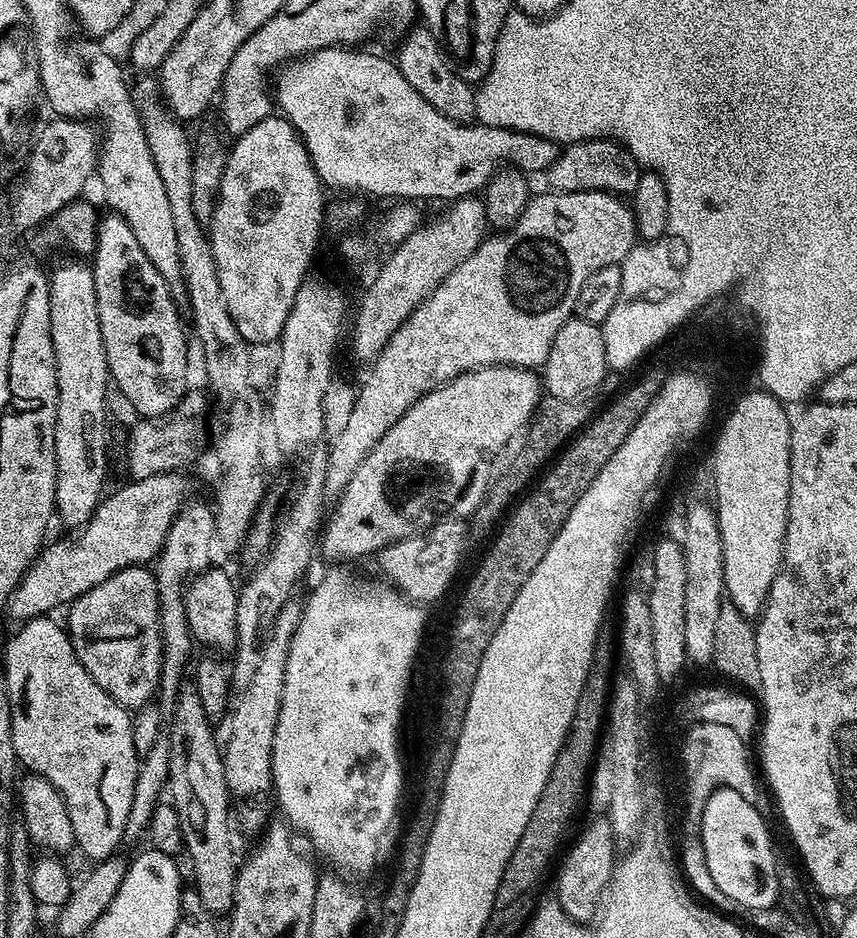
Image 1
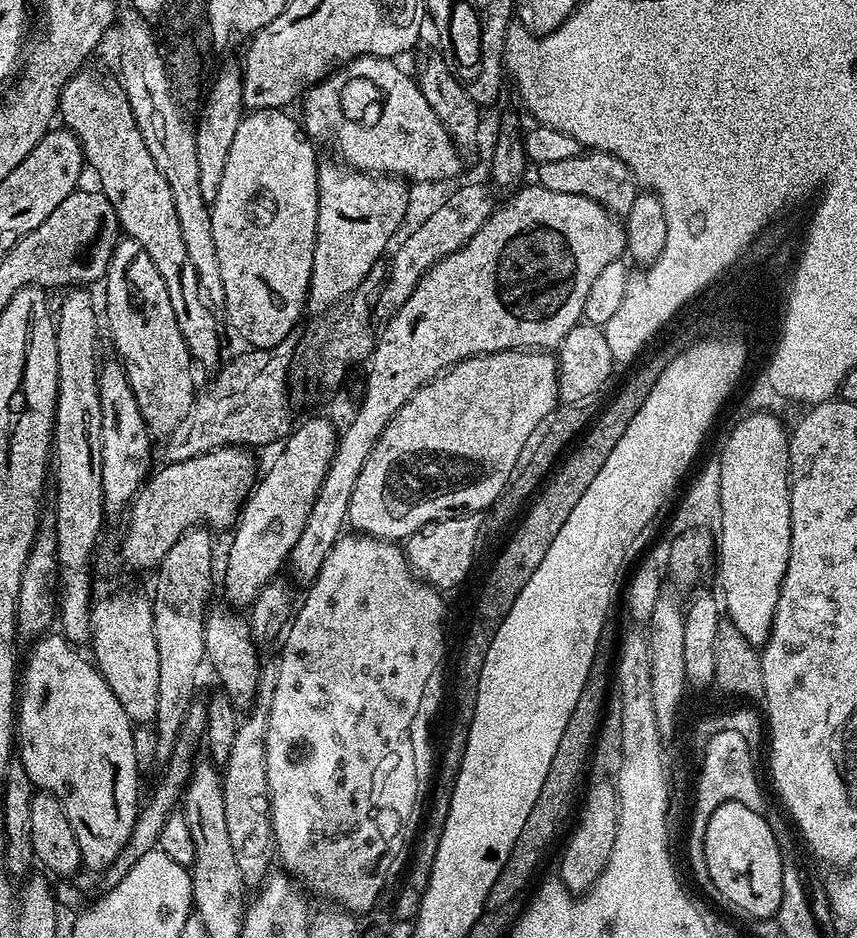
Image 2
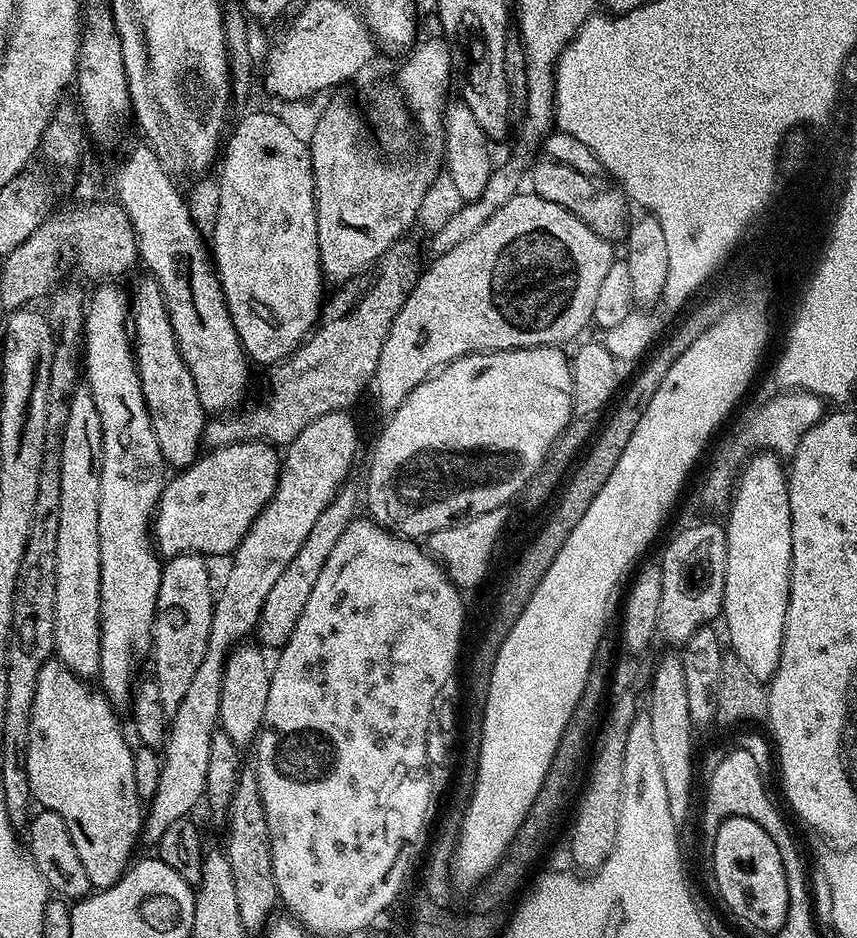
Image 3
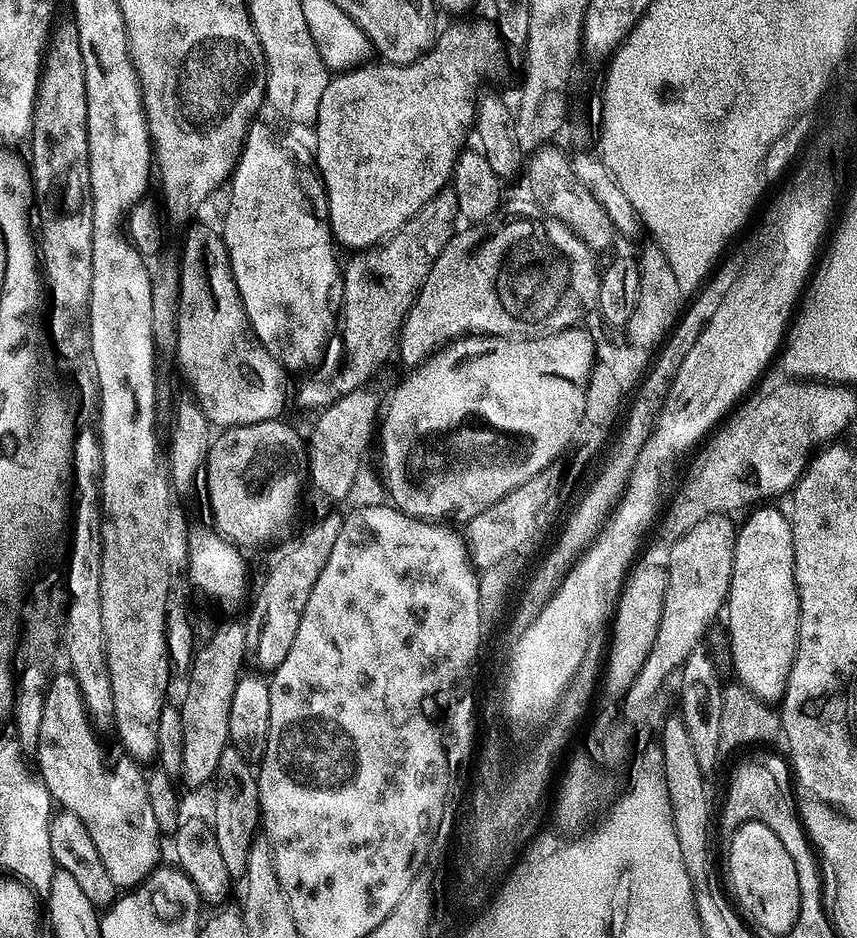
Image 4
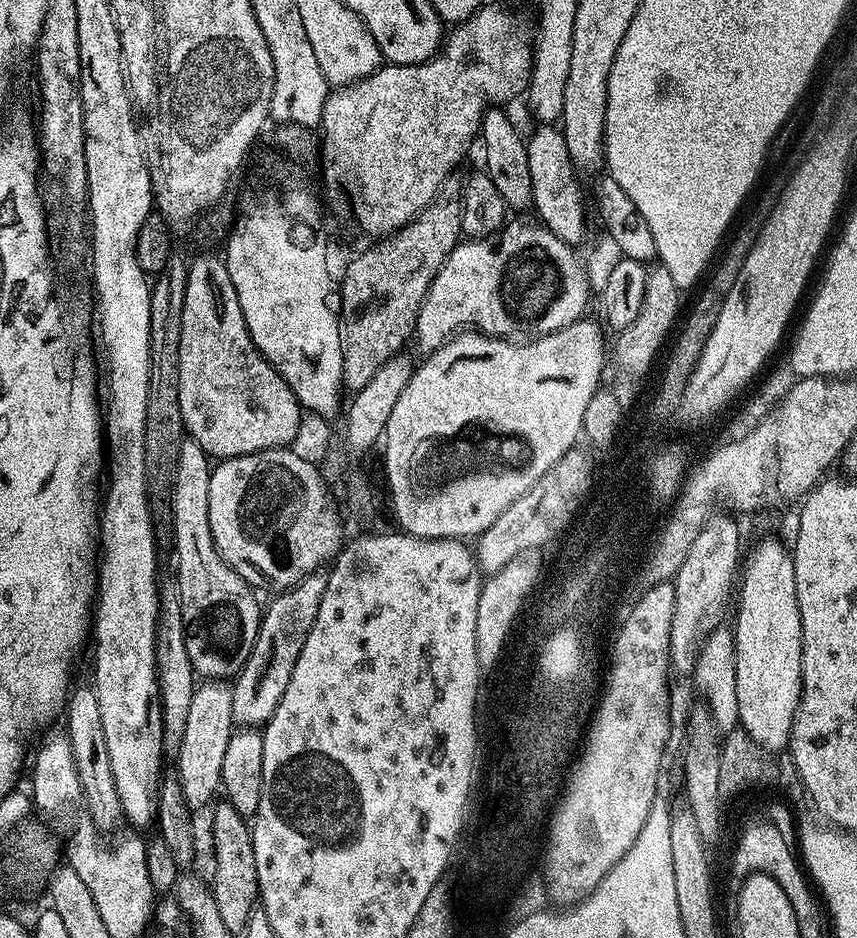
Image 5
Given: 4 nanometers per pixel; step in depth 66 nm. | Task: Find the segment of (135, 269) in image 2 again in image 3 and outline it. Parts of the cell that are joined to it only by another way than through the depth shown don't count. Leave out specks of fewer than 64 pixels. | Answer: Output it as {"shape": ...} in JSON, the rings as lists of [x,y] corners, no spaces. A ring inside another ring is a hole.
{"shape":[[[155,278],[147,279],[130,288],[130,331],[136,369],[160,452],[173,469],[183,470],[201,451],[200,432],[202,436],[206,428],[206,409],[200,405],[194,378],[180,353],[160,283]]]}

